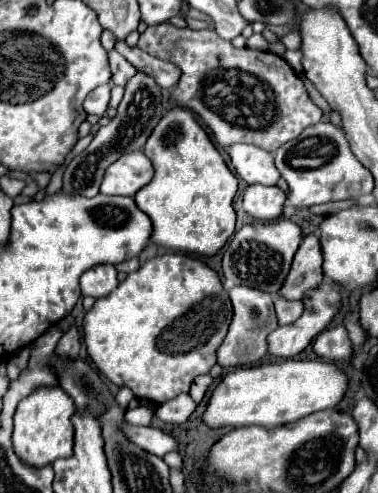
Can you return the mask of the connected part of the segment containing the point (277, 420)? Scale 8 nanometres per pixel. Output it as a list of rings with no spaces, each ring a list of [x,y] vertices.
[[[285,360],[277,364],[235,368],[215,386],[201,420],[209,428],[277,428],[313,412],[333,408],[343,398],[345,388],[347,376],[335,364],[319,360]]]

